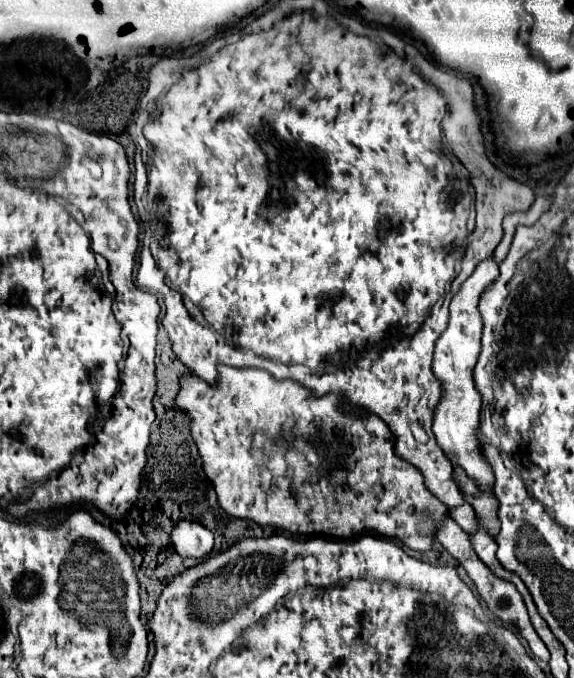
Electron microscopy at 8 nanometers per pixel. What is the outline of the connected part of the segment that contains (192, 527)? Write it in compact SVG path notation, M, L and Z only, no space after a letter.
M178 520L170 534L176 552L182 558L206 558L214 548L214 534L200 522Z

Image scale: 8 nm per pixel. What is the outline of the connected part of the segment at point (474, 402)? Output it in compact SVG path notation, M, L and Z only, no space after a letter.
M492 258L484 260L476 266L474 274L460 286L460 290L452 296L450 322L436 342L434 364L432 364L432 372L442 382L442 398L434 410L434 426L432 426L436 442L446 452L446 456L452 460L452 464L462 466L466 474L474 478L484 490L492 486L494 476L492 476L492 468L484 460L484 454L478 442L480 394L472 380L472 368L480 354L480 334L482 334L482 318L478 312L478 300L484 288L492 284L496 278L498 278L496 262Z

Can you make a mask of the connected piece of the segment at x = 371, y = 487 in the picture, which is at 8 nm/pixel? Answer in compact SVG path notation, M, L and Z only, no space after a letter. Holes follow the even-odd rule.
M220 366L218 368L218 384L210 386L202 378L188 374L182 376L180 380L180 392L176 396L176 406L184 410L192 418L192 436L198 444L198 452L204 464L206 476L212 480L216 494L218 494L218 504L224 508L226 514L242 520L252 520L260 526L276 526L284 528L290 532L302 532L302 534L324 534L330 538L342 538L350 540L350 536L358 536L362 532L378 532L388 538L398 538L404 546L418 550L418 552L428 552L432 542L436 540L436 526L442 522L442 516L448 514L448 508L428 492L428 488L422 484L422 474L410 466L405 460L400 460L394 454L394 436L388 430L388 426L374 414L368 414L364 418L348 416L340 412L340 396L338 394L328 394L322 398L310 396L306 388L292 380L272 380L272 376L266 370L256 370L256 368L230 368L230 366ZM256 432L264 432L268 438L276 442L276 446L284 444L294 444L302 436L314 436L316 432L322 434L334 434L338 448L340 448L340 458L338 462L330 468L330 473L322 477L316 484L317 492L314 496L296 496L296 490L292 490L290 480L294 488L298 488L306 478L310 466L326 464L322 458L322 452L312 450L304 440L298 440L294 446L288 446L286 452L286 462L288 462L288 476L274 476L276 470L268 466L270 462L264 462L262 466L252 460L250 450L252 450L252 440ZM334 470L346 470L348 480L340 486L331 484L332 472Z

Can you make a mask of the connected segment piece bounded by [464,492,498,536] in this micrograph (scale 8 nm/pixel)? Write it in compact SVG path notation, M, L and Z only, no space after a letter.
M484 492L482 496L474 498L474 496L466 496L466 502L472 504L472 508L476 510L476 516L480 518L480 522L484 524L484 528L488 530L490 536L498 534L498 520L496 520L496 512L498 512L498 502L494 496L490 496L488 492Z

